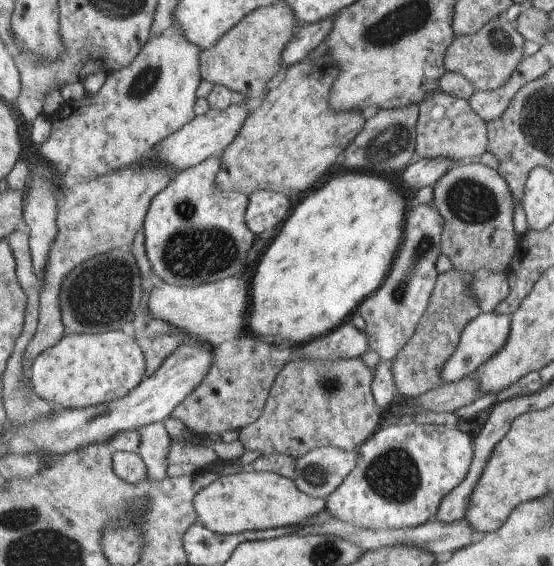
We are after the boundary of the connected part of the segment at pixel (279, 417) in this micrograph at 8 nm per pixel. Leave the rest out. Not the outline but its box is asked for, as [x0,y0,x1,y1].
[240,356,382,460]

